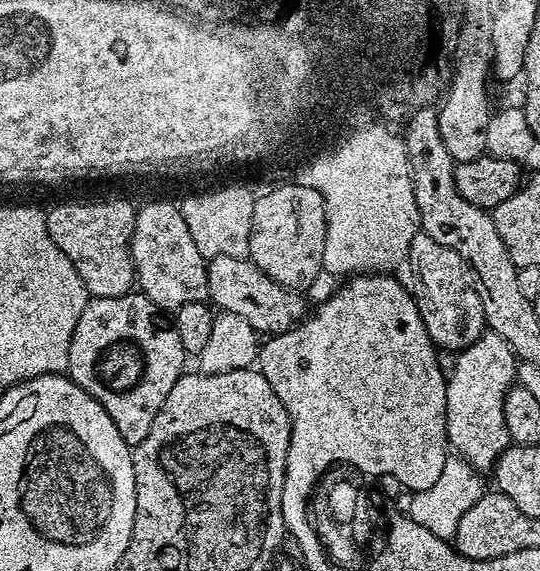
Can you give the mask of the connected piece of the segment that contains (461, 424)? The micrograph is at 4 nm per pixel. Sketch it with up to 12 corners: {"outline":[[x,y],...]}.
{"outline":[[486,331],[447,376],[451,448],[478,471],[507,449],[517,360]]}

